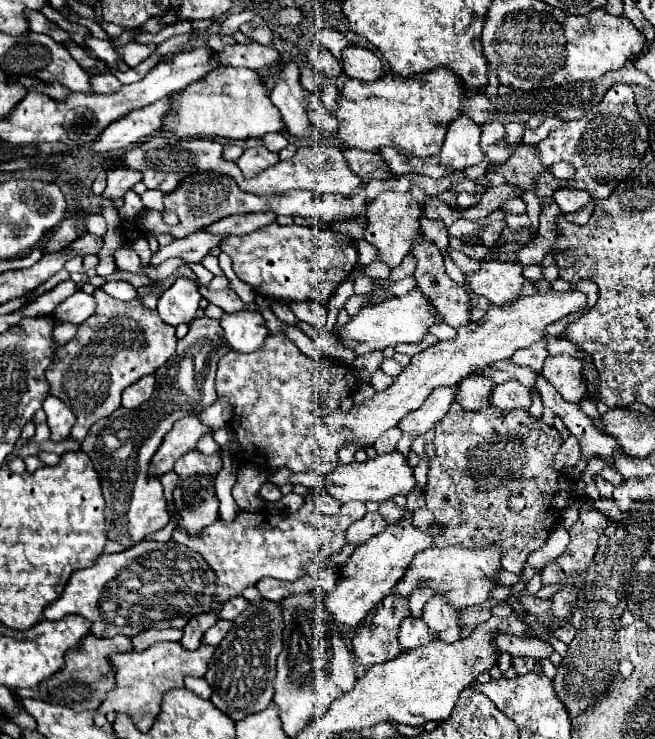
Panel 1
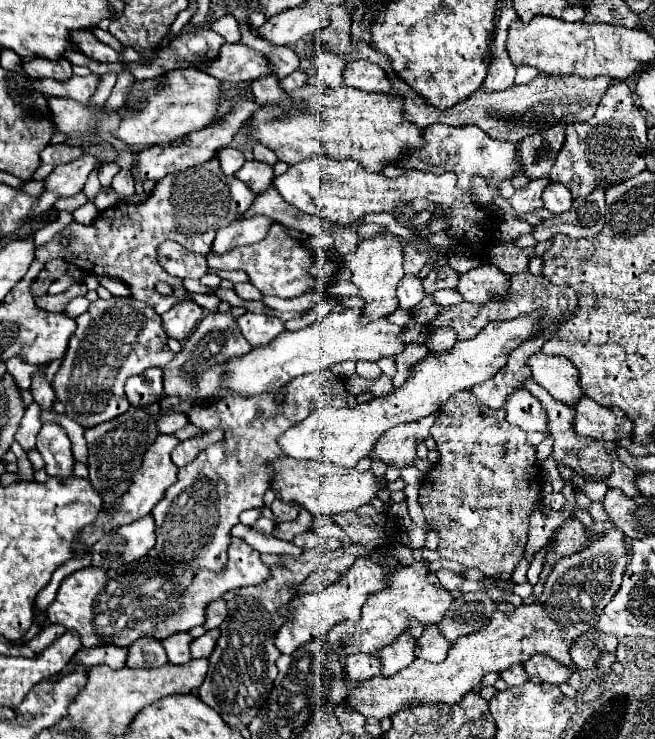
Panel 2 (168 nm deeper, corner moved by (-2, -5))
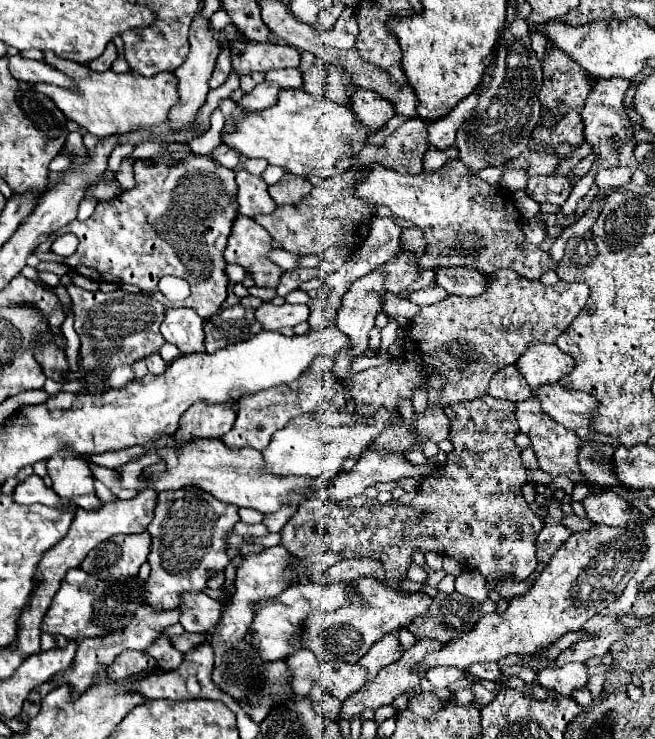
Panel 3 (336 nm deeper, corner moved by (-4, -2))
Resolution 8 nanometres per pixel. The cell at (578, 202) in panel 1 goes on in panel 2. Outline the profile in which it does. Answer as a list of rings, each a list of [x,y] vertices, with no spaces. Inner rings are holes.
[[[549,183],[543,191],[543,203],[545,203],[545,209],[549,209],[551,213],[565,213],[571,209],[573,197],[565,185]]]

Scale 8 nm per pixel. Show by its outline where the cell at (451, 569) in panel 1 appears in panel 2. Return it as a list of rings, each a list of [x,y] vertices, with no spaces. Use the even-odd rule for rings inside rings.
[[[415,561],[409,567],[401,567],[401,573],[393,577],[393,585],[389,589],[383,589],[381,593],[375,593],[369,597],[363,609],[361,621],[341,621],[341,625],[335,625],[327,633],[327,641],[331,649],[347,657],[351,653],[373,653],[389,645],[397,635],[401,635],[407,629],[407,617],[419,619],[423,625],[427,623],[439,623],[449,607],[455,605],[455,597],[449,595],[449,591],[441,583],[429,583],[431,569],[427,567],[427,561]]]

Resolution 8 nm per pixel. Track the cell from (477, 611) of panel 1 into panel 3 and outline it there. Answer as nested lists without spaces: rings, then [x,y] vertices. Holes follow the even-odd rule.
[[[437,592],[425,614],[405,626],[415,638],[433,638],[447,644],[467,634],[479,620],[479,604],[459,592]]]

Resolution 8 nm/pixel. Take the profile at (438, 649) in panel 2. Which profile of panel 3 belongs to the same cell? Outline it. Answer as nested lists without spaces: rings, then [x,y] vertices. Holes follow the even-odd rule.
[[[419,640],[419,642],[415,642],[395,664],[383,668],[373,682],[363,684],[361,690],[357,690],[355,694],[351,694],[351,698],[347,698],[347,702],[343,702],[341,712],[339,712],[339,718],[341,718],[341,720],[353,720],[353,718],[355,718],[357,714],[361,714],[363,710],[367,710],[367,708],[377,710],[377,708],[381,708],[381,706],[385,706],[385,704],[391,704],[399,694],[407,692],[409,688],[415,688],[415,686],[419,684],[419,682],[415,680],[415,672],[413,672],[415,666],[421,664],[423,656],[427,656],[427,654],[439,650],[439,648],[441,648],[439,642],[435,642],[435,640]]]

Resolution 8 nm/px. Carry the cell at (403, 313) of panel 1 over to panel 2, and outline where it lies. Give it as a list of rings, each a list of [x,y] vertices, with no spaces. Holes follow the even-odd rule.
[[[343,309],[343,311],[331,311],[327,317],[319,319],[317,323],[311,323],[299,331],[283,331],[273,345],[263,345],[253,349],[251,353],[237,357],[235,361],[227,361],[225,365],[207,369],[203,375],[197,377],[199,389],[193,393],[193,401],[207,401],[217,395],[219,385],[225,385],[237,393],[257,395],[263,391],[277,391],[281,385],[289,383],[289,379],[317,373],[321,369],[327,369],[333,363],[341,361],[379,361],[381,357],[395,357],[403,353],[405,341],[401,339],[403,327],[391,323],[387,317],[361,323],[363,309]],[[227,373],[227,381],[221,383],[221,377]]]

